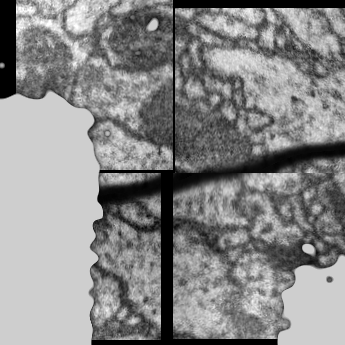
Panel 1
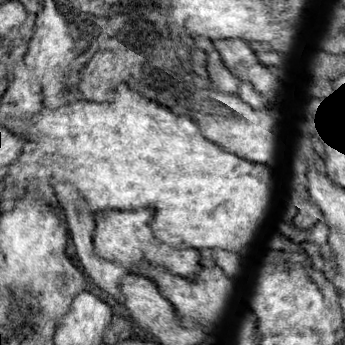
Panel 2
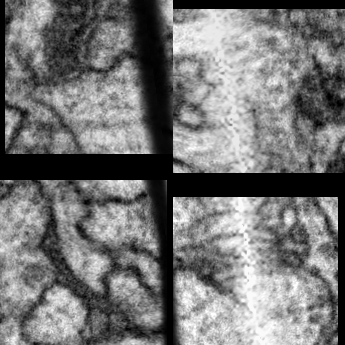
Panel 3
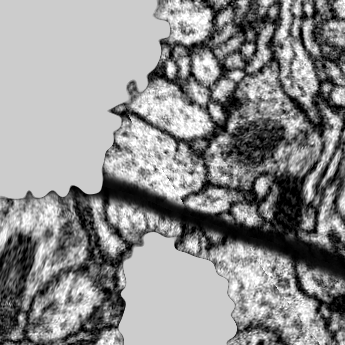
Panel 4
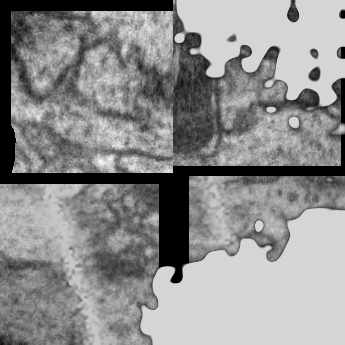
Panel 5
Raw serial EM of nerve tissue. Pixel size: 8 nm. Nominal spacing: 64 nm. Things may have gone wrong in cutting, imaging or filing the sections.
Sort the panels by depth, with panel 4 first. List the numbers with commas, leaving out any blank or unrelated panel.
4, 2, 3, 1, 5

